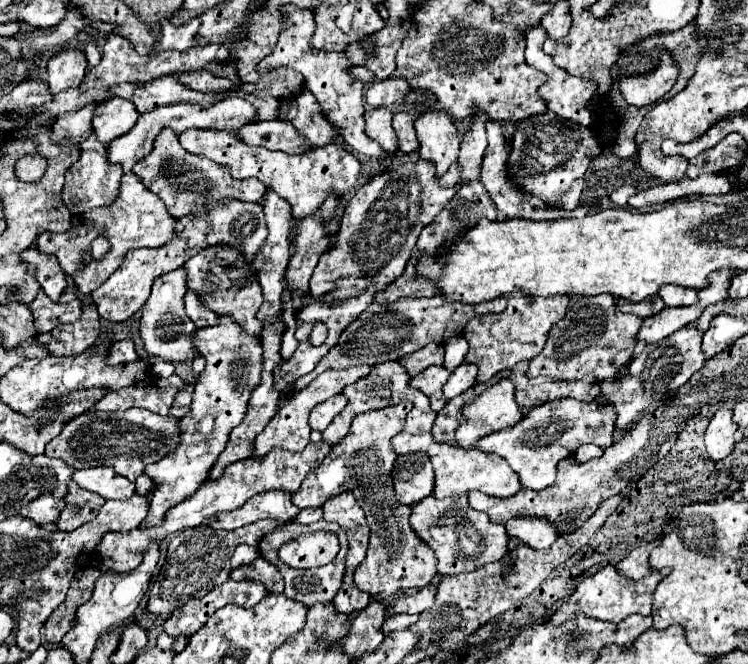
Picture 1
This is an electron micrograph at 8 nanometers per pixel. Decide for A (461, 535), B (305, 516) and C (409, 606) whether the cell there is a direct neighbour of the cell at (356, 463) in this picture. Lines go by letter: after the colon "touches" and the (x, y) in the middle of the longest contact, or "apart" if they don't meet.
A: touches (423, 540)
B: touches (309, 506)
C: touches (422, 587)

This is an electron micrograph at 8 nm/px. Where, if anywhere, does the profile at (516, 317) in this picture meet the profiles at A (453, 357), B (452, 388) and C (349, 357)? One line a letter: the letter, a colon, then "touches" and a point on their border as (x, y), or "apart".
A: touches (467, 346)
B: touches (476, 368)
C: touches (486, 313)

